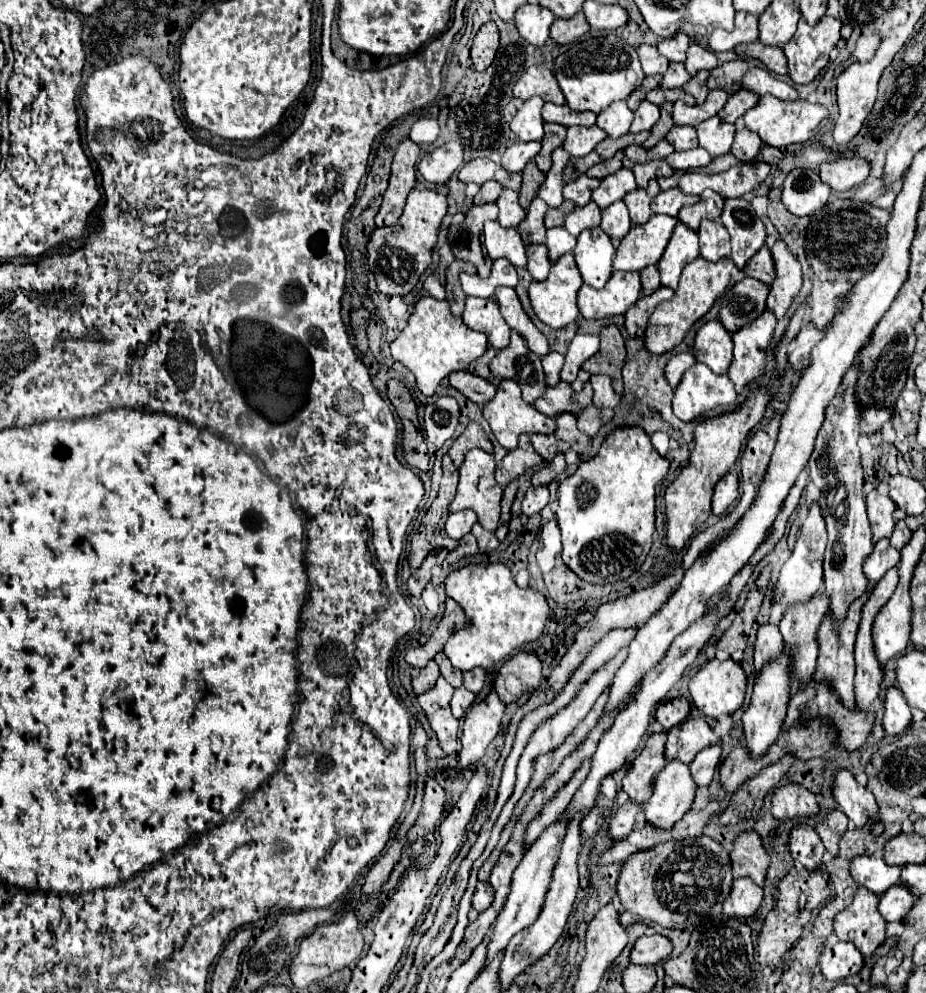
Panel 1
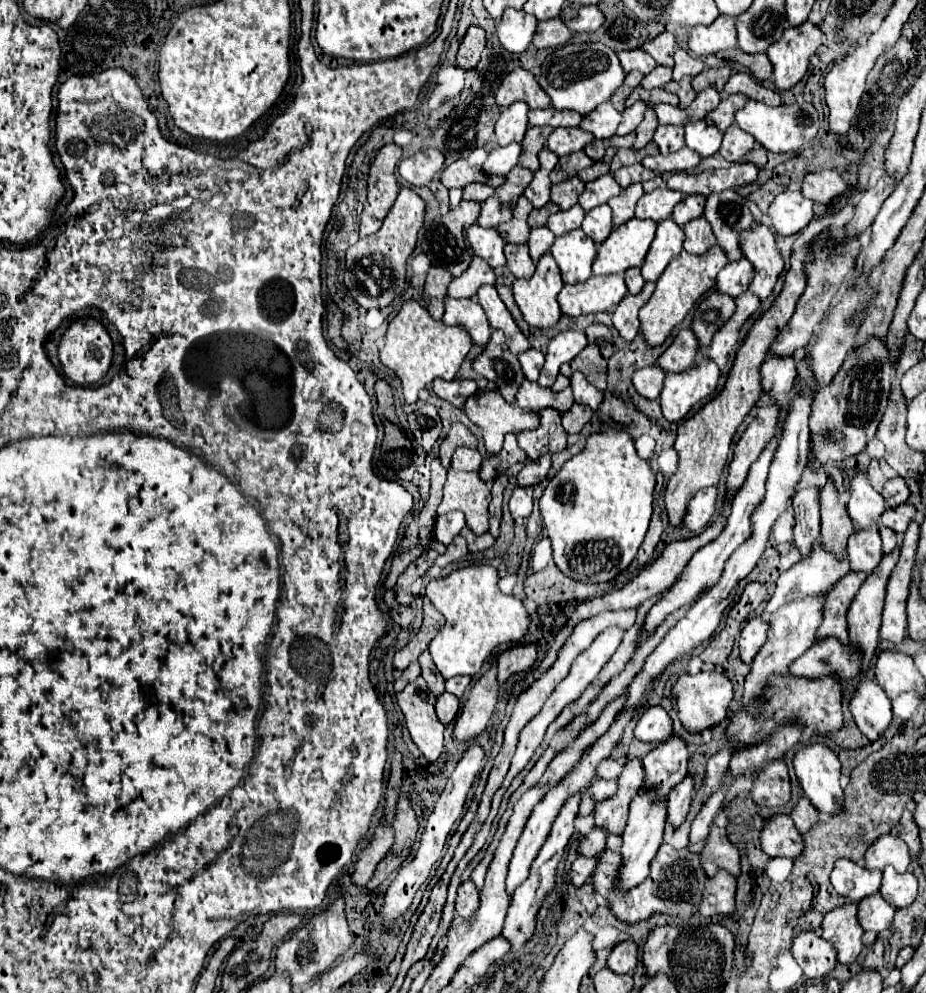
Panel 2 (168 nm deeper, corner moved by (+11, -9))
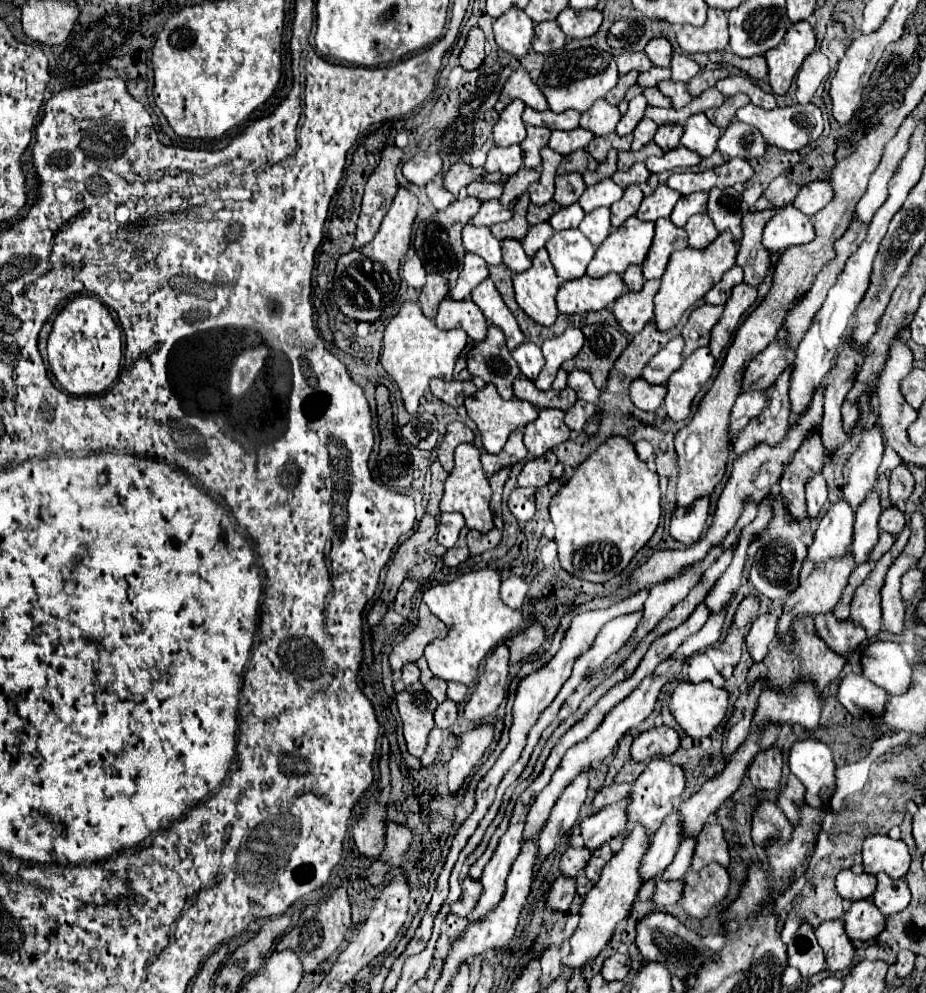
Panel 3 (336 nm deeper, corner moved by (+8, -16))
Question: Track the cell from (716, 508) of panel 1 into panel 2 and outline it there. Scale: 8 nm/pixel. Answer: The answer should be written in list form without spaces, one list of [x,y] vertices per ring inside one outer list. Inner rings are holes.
[[[706,487],[706,489],[698,491],[694,495],[694,499],[690,501],[690,505],[688,505],[684,527],[688,527],[690,531],[698,533],[706,525],[710,525],[712,515],[716,511],[716,495],[718,495],[716,487]]]

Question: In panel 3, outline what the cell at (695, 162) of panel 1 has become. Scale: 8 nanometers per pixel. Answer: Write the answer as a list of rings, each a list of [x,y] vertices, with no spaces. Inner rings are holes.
[[[677,146],[669,152],[665,152],[661,158],[657,156],[649,156],[647,158],[647,170],[649,172],[663,172],[663,170],[687,170],[687,168],[693,168],[699,164],[699,156],[697,152],[689,150],[689,148],[683,148],[683,146]]]

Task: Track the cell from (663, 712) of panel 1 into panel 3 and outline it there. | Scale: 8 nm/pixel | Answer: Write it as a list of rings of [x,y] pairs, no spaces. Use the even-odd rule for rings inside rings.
[[[659,726],[635,736],[631,744],[631,760],[645,762],[651,758],[671,756],[679,748],[679,734],[673,728]]]

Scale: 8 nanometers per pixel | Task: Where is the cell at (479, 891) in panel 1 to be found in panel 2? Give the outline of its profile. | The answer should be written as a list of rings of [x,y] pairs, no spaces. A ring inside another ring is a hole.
[[[464,881],[458,889],[458,897],[456,897],[456,911],[460,917],[472,917],[478,909],[478,891],[474,889],[474,885],[470,885],[470,881]]]

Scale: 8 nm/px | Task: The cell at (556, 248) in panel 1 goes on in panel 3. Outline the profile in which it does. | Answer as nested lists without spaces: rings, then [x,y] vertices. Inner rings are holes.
[[[541,222],[541,224],[535,224],[535,226],[529,226],[525,238],[521,240],[521,246],[523,250],[533,256],[533,252],[537,252],[537,248],[543,248],[545,246],[545,240],[549,240],[549,236],[553,236],[553,228],[549,222]]]

